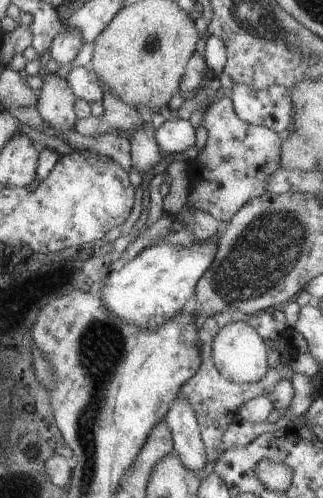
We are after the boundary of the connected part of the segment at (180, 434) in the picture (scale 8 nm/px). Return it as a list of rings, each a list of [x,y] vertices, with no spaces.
[[[180,394],[174,401],[174,406],[166,413],[169,429],[173,438],[173,452],[178,460],[197,475],[208,462],[208,454],[201,437],[198,421],[188,401]]]

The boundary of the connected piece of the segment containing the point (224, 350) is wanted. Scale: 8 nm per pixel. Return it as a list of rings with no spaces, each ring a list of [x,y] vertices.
[[[245,322],[224,325],[212,341],[212,360],[218,372],[230,383],[252,384],[258,382],[269,369],[267,346],[262,337]]]

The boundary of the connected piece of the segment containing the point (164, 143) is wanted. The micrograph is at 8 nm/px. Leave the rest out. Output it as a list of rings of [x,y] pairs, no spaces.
[[[164,121],[159,128],[155,128],[154,138],[164,154],[182,152],[194,144],[200,144],[202,134],[190,124],[190,121]]]

